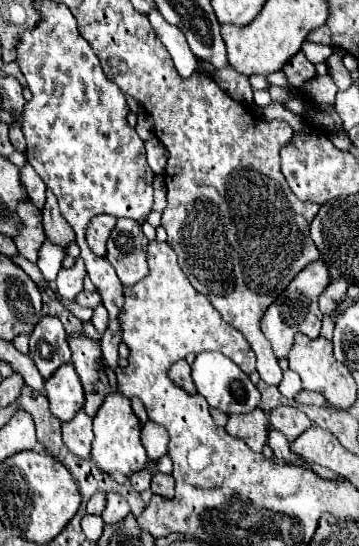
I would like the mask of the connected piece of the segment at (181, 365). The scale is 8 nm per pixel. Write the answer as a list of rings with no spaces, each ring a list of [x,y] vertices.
[[[179,360],[169,368],[169,378],[175,386],[183,388],[187,394],[195,394],[193,382],[191,382],[191,366],[185,360]]]

